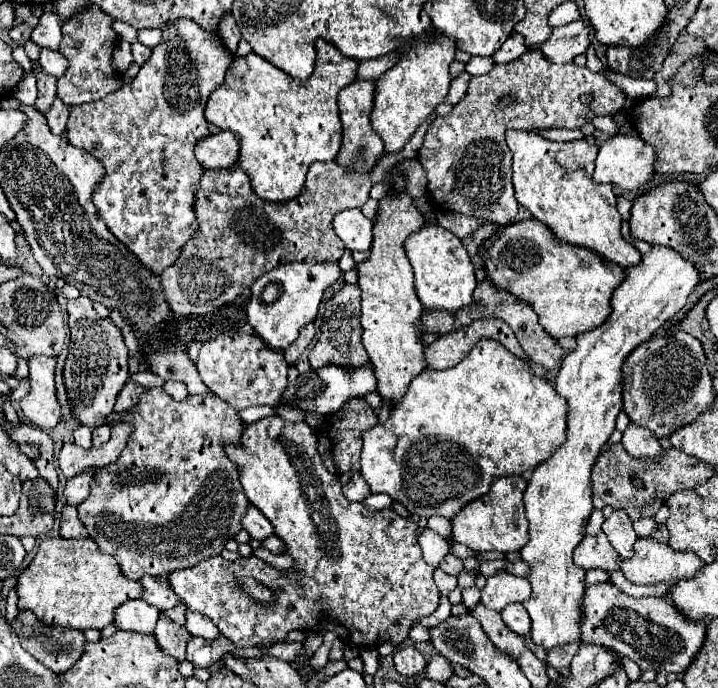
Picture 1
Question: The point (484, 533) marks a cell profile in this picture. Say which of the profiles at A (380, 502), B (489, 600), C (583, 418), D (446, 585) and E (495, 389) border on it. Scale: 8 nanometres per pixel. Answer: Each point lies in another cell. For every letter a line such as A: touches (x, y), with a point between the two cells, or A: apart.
A: apart
B: apart
C: touches (525, 516)
D: apart
E: touches (486, 492)

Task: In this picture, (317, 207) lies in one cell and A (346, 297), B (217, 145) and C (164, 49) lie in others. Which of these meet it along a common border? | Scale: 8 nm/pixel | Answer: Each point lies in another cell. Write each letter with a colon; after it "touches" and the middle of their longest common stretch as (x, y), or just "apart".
A: apart
B: touches (219, 168)
C: touches (195, 218)

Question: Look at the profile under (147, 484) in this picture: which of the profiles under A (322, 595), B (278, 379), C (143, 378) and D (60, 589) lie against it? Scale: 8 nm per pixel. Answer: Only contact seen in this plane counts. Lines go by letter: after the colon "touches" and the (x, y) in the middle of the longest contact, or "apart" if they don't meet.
A: touches (236, 464)
B: touches (226, 402)
C: touches (153, 388)
D: touches (115, 559)

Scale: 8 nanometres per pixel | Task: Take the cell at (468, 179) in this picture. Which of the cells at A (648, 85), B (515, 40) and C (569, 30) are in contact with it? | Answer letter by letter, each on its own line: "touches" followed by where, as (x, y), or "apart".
A: touches (614, 84)
B: touches (510, 60)
C: touches (552, 60)

